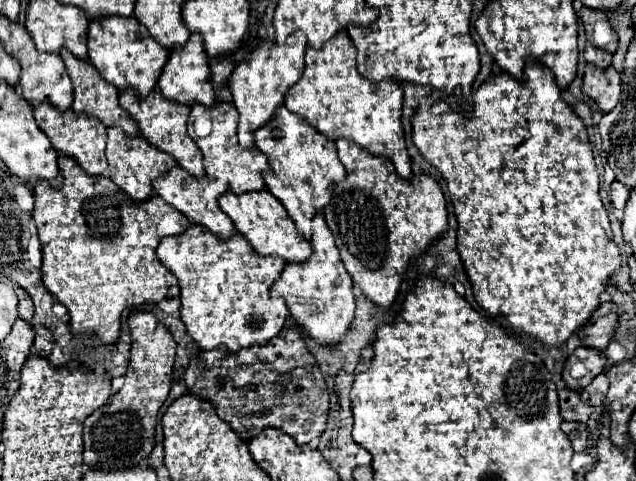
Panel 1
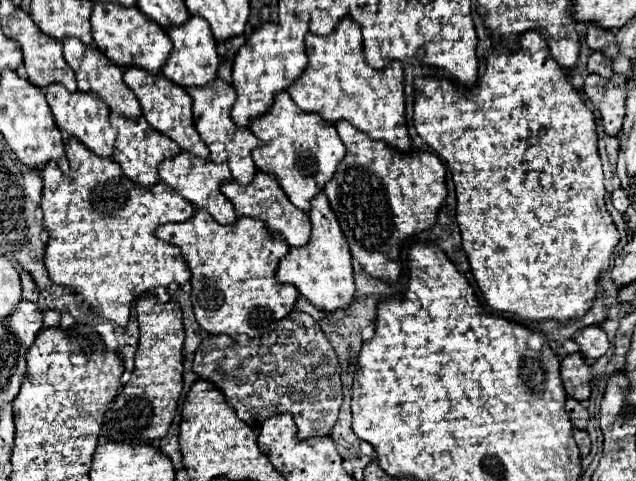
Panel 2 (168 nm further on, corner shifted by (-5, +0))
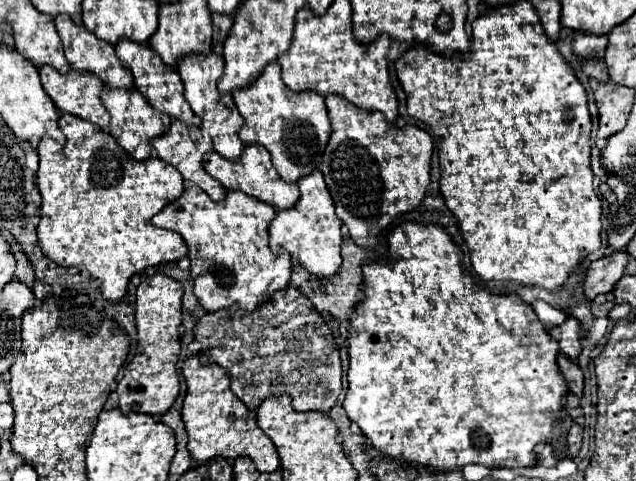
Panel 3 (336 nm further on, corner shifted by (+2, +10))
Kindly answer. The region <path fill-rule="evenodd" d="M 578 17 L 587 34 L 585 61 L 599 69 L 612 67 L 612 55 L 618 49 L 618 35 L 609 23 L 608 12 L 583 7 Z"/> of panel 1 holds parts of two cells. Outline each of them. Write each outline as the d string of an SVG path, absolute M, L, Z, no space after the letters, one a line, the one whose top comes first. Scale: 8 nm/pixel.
M583 7L578 12L578 17L587 34L588 43L615 55L618 49L618 35L609 23L608 12Z
M587 43L584 49L585 61L599 69L612 67L612 54Z

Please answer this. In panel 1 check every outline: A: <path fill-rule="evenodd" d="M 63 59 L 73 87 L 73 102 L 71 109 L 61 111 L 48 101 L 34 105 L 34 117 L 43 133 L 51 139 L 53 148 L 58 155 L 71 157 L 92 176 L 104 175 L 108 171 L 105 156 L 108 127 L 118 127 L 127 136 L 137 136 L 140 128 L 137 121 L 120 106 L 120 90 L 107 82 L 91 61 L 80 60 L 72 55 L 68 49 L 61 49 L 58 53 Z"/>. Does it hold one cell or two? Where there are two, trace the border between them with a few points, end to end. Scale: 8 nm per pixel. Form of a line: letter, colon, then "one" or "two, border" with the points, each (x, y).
A: two, border (71, 109), (78, 113), (83, 112), (95, 115), (107, 127)

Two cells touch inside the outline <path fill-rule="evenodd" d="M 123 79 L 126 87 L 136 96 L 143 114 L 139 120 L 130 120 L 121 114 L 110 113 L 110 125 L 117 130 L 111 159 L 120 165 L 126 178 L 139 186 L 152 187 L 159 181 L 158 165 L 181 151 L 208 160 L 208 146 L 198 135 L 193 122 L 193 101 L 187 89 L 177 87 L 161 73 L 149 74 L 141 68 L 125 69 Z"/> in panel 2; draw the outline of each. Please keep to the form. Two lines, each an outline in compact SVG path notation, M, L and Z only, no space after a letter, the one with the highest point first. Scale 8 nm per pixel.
M127 68L123 71L123 79L129 90L133 92L140 104L145 120L154 128L171 138L181 151L189 152L197 158L208 160L208 146L203 142L193 122L193 101L187 89L177 87L163 74L149 74L141 71L141 68Z
M110 113L109 122L112 128L117 130L117 137L114 144L114 151L111 159L120 165L122 173L133 183L143 187L152 187L159 181L158 165L163 160L174 158L180 154L181 149L176 142L154 130L144 117L139 120L130 120L117 114Z

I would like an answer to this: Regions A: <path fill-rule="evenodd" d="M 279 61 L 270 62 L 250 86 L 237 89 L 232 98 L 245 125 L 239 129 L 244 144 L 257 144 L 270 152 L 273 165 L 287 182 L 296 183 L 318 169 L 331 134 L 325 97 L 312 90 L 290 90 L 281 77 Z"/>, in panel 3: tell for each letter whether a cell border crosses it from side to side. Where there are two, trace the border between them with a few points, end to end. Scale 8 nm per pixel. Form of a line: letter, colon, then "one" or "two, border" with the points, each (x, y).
A: one

